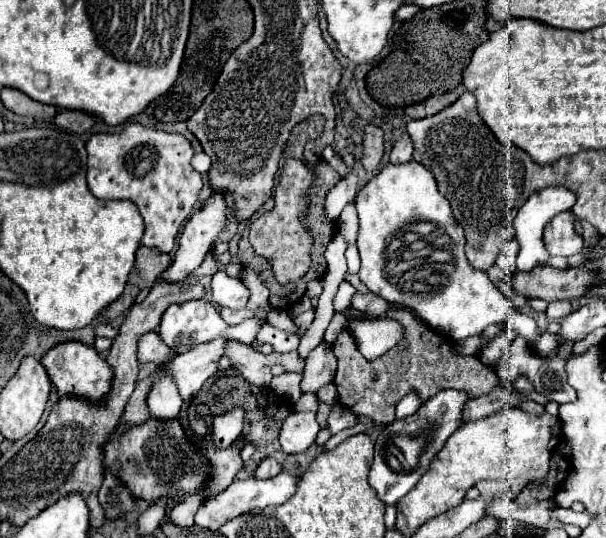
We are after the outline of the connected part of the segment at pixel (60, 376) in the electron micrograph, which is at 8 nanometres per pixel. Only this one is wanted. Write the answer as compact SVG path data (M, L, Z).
M77 340L61 342L53 350L43 354L41 364L45 366L53 386L57 388L57 392L61 396L63 394L77 394L77 396L89 398L91 402L101 402L105 398L105 394L109 392L113 372L109 368L109 364L99 356L99 352L93 346L87 346L87 344L77 342Z

